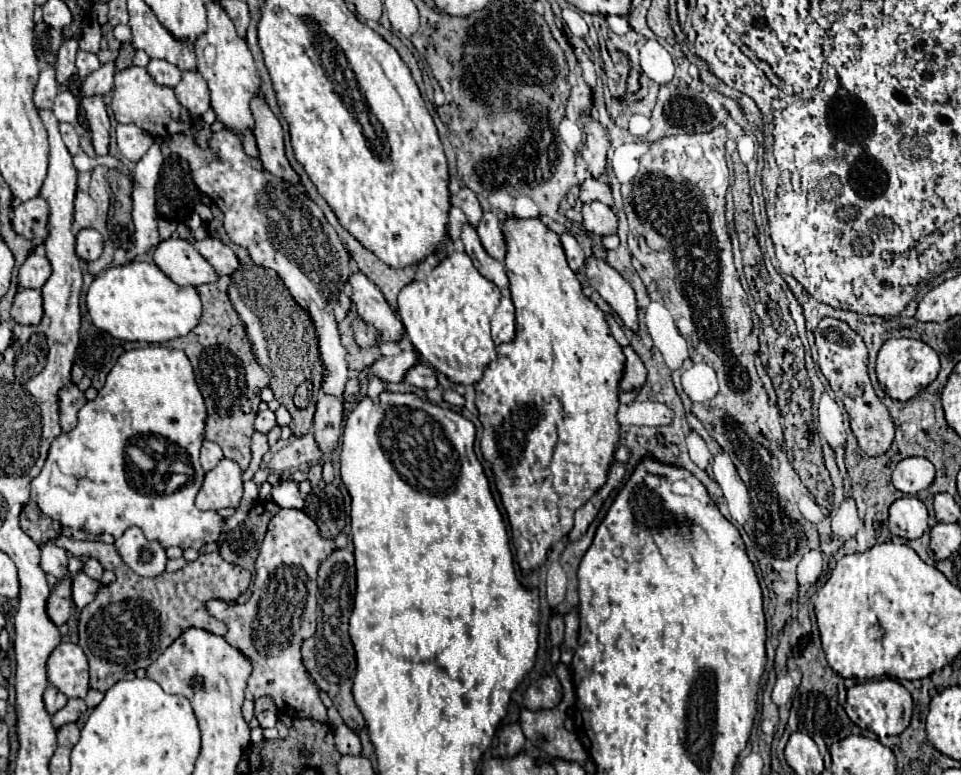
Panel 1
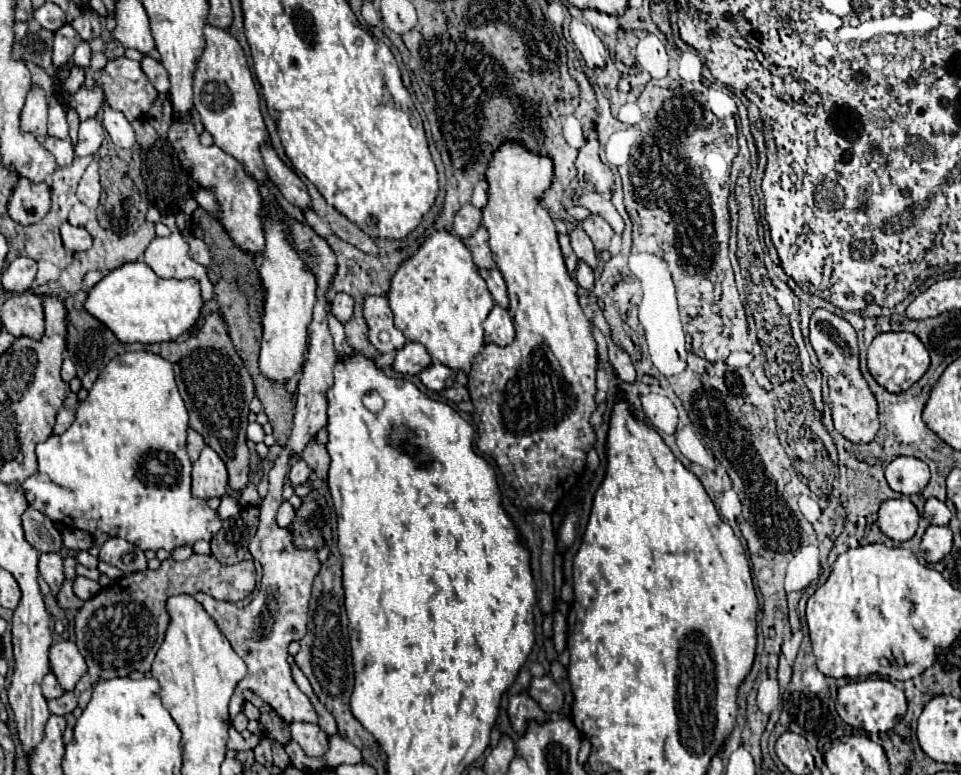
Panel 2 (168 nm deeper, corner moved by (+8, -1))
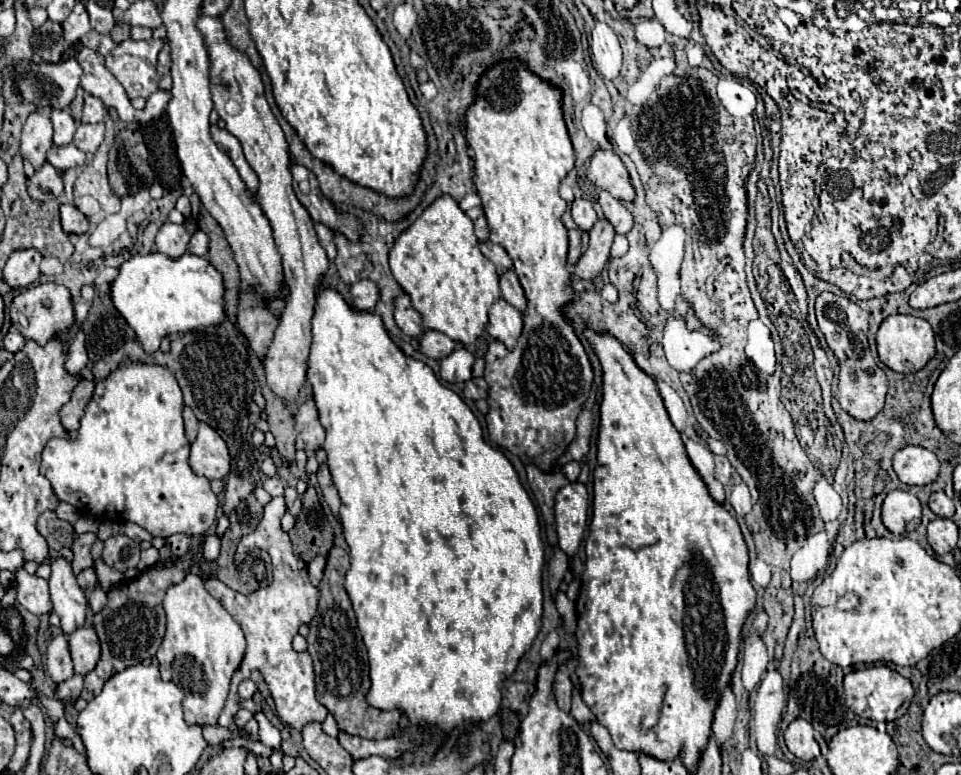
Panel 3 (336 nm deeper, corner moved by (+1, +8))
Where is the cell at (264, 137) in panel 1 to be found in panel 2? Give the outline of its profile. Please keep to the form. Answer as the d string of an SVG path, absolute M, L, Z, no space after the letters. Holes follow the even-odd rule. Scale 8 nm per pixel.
M263 144L261 146L261 154L263 154L263 162L265 162L265 170L267 170L267 176L271 178L271 182L281 190L281 194L293 204L293 206L299 206L299 208L307 208L311 206L309 202L309 194L307 194L307 188L305 184L301 182L301 178L291 170L287 168L279 156L275 154L273 146L269 144Z

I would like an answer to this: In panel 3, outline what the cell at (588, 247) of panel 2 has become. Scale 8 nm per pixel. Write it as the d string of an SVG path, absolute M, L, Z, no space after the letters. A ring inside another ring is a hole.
M574 199L572 201L572 219L582 231L590 231L596 223L596 211L590 199Z

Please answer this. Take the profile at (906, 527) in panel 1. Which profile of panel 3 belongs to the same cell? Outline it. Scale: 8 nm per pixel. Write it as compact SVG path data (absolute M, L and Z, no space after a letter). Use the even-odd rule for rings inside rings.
M890 491L882 505L882 521L892 535L906 535L920 525L922 509L916 495L906 491Z

